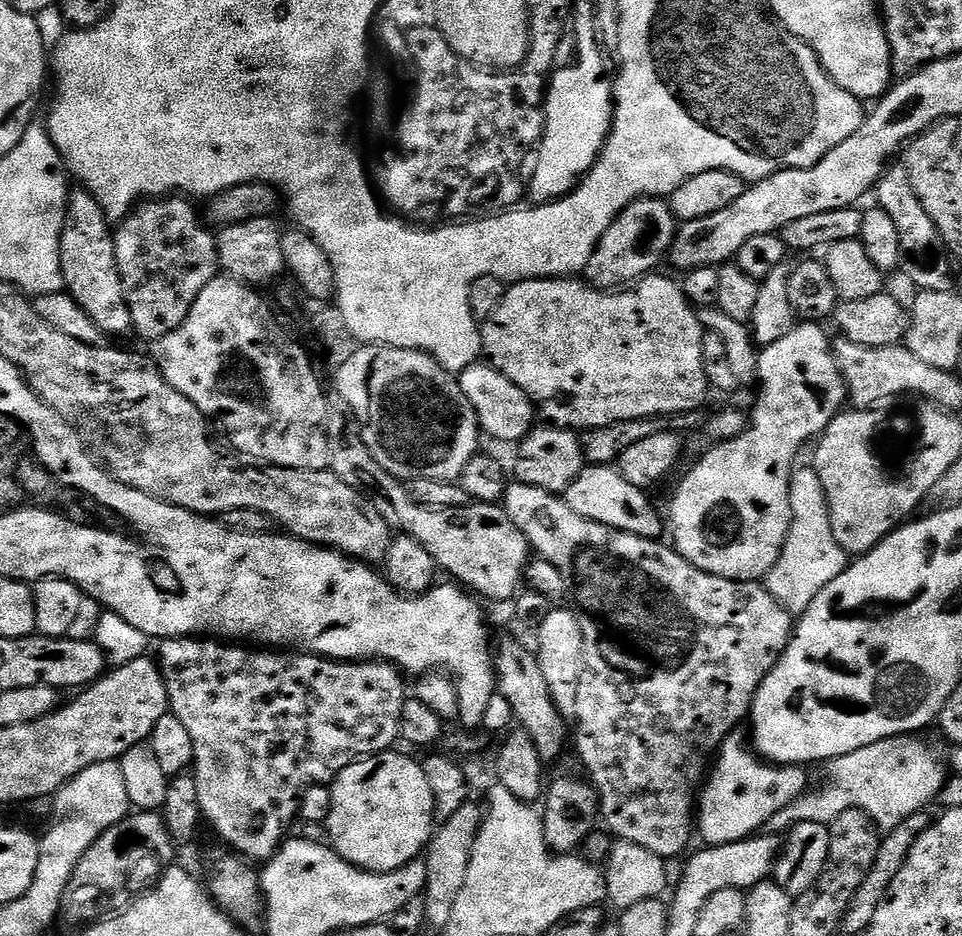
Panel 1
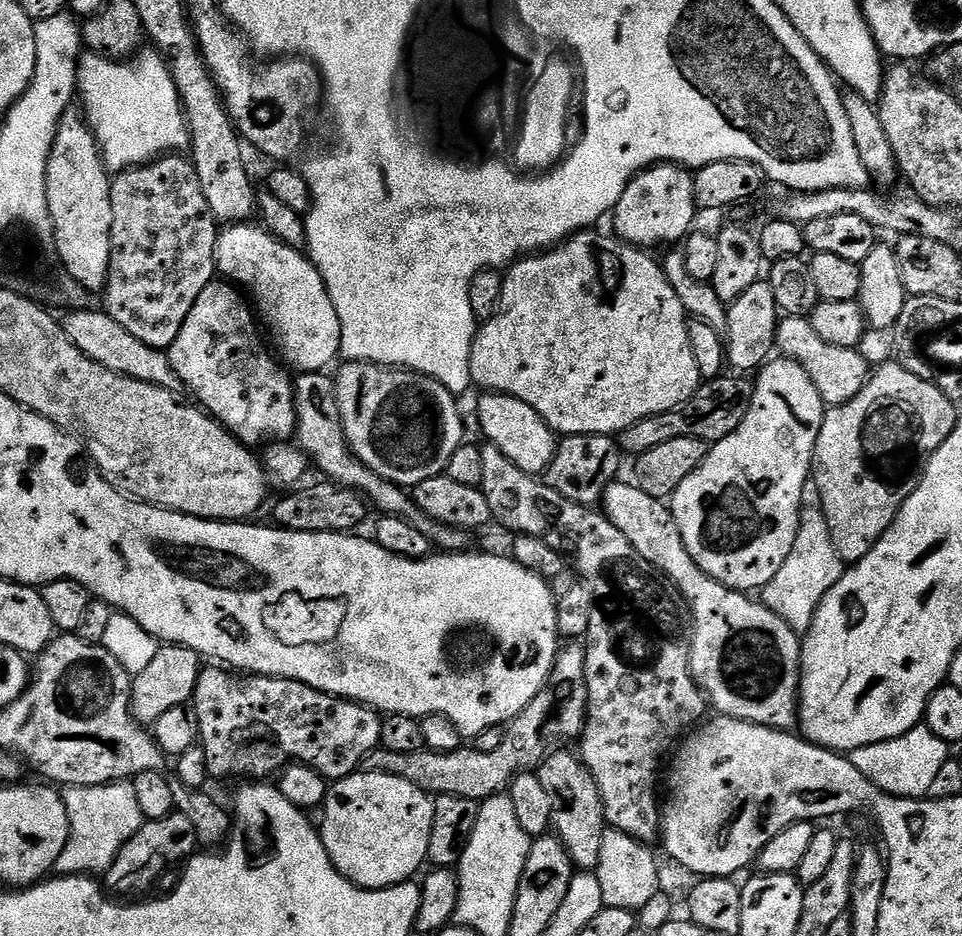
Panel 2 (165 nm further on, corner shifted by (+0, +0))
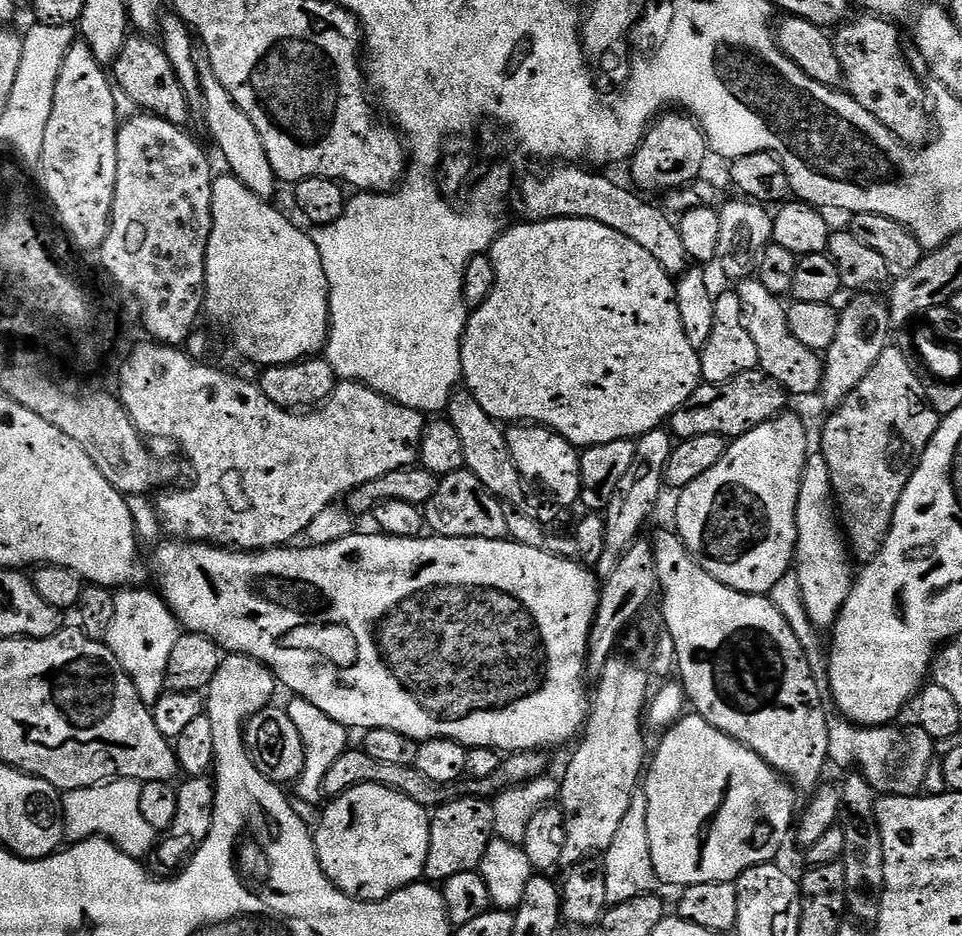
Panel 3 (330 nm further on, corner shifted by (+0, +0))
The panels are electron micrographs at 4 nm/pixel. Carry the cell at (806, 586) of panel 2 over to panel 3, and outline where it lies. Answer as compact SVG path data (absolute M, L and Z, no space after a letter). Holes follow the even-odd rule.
M789 570L789 572L787 572L782 578L778 578L778 582L774 582L774 586L772 587L772 591L770 593L770 599L771 599L772 605L774 605L776 609L778 610L778 614L782 614L782 618L786 618L786 622L790 622L790 630L794 630L794 634L795 636L797 636L798 642L802 642L802 650L806 654L806 662L809 663L810 672L812 673L814 677L814 682L817 683L819 697L820 699L822 699L822 702L824 703L823 712L827 714L828 716L827 718L827 754L829 758L829 763L832 766L836 765L840 768L848 768L844 770L850 770L850 769L853 769L850 767L857 766L857 768L855 769L857 771L860 771L861 775L864 775L864 777L867 778L868 784L871 785L871 787L875 789L875 791L878 794L899 795L899 796L919 795L921 793L921 790L923 789L925 774L929 768L930 763L932 762L933 759L935 759L935 756L936 756L936 752L934 752L934 748L936 748L936 742L932 740L930 736L926 734L924 730L919 728L919 726L915 727L913 731L907 736L907 738L904 738L901 732L898 729L896 729L896 726L885 726L882 728L870 728L870 729L865 730L865 729L860 728L859 725L855 725L854 723L852 723L852 721L845 719L844 716L835 714L836 704L833 701L833 692L832 692L832 687L830 686L830 680L829 680L829 658L828 658L829 649L826 647L825 637L824 637L824 640L822 637L820 637L820 636L823 636L821 629L817 628L816 623L814 623L814 621L812 621L812 619L810 618L810 614L808 613L808 610L806 608L806 602L802 598L802 586L800 585L800 579L798 579L798 577L796 576L795 571Z

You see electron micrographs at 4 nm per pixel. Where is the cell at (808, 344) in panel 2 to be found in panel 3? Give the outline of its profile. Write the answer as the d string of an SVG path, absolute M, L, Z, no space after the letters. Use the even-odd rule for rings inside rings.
M759 278L739 281L738 291L742 302L744 325L746 330L750 330L750 338L754 338L754 346L758 346L759 371L774 378L774 382L778 382L793 397L815 397L820 391L820 383L824 380L824 361L821 353L802 346L802 342L798 342L794 334L790 334L785 301L770 294L770 290L762 286Z

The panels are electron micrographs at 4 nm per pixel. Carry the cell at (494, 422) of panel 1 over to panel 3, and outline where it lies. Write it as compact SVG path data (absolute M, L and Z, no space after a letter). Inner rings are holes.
M520 422L509 427L505 431L504 437L510 446L510 458L514 458L514 466L518 466L521 481L537 484L542 491L548 492L548 496L556 504L568 508L574 505L580 498L580 452L576 445L571 444L566 438L562 438L558 433L552 432L549 428L542 428L539 424L531 422Z

